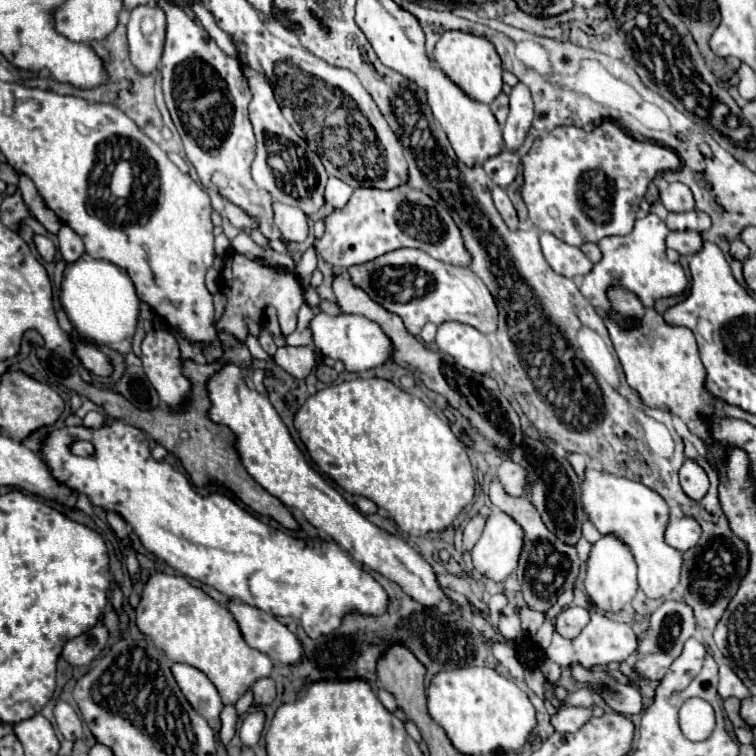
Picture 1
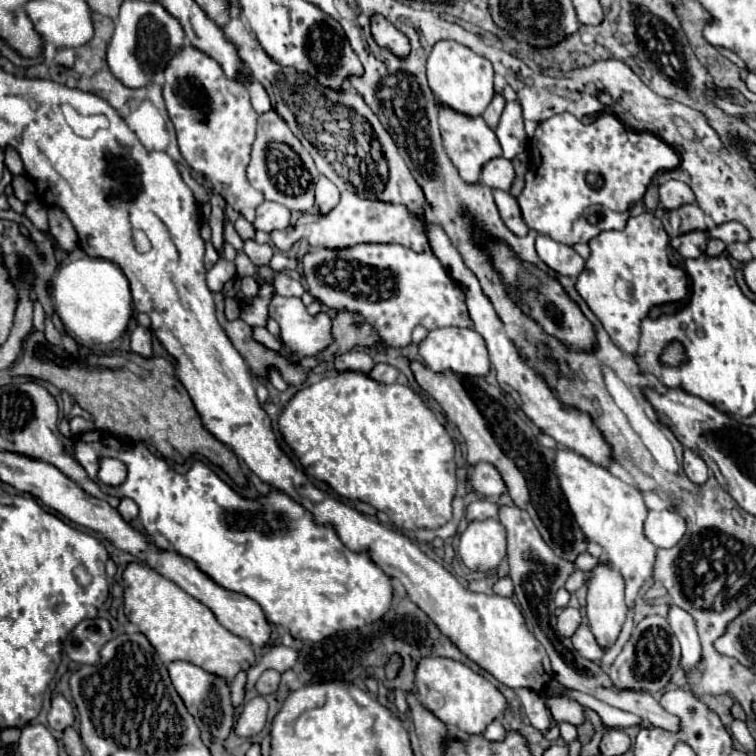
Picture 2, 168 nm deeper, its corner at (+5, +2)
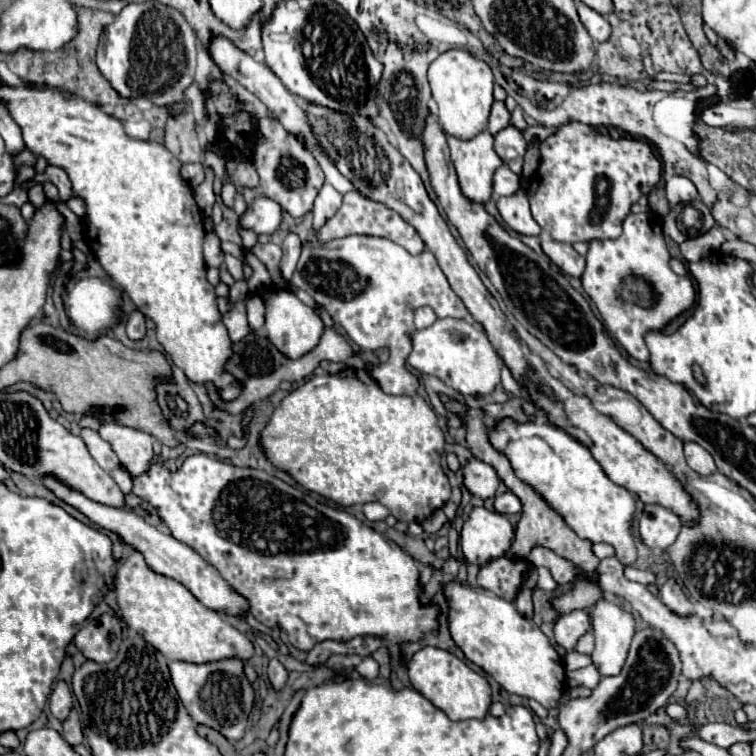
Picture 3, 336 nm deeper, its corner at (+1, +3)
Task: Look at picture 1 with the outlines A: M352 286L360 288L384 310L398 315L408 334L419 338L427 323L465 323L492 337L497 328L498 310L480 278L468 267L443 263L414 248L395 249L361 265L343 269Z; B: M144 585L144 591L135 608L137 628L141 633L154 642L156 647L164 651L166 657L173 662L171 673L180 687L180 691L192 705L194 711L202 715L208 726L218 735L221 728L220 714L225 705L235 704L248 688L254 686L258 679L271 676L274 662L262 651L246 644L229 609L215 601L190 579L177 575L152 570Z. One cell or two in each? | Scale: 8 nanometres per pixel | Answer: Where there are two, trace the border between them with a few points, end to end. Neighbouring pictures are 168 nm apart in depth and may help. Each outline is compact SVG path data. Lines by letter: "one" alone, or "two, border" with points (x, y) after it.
A: one
B: two, border (173, 663), (183, 662), (199, 668), (213, 684), (225, 704)

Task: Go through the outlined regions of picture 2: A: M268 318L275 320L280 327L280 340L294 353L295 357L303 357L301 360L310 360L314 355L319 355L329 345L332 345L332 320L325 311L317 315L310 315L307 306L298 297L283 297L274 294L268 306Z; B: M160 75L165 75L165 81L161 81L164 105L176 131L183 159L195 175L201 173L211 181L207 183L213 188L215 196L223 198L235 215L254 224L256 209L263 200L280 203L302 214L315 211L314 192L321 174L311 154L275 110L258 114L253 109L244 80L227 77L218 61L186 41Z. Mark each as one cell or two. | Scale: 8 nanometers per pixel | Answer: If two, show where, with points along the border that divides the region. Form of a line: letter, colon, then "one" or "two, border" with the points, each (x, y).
A: one
B: two, border (258, 114), (245, 175), (264, 199)

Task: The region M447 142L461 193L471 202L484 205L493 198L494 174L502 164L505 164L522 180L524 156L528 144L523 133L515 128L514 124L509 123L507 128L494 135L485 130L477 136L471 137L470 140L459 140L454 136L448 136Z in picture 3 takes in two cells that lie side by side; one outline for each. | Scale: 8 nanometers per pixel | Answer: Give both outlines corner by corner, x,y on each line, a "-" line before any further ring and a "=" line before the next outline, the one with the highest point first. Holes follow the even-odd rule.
509,123
504,130
494,134
494,150
497,156
521,180
527,146
523,133
512,123
=
485,130
477,136
471,137
470,140
459,140
454,136
448,136
447,142
461,193
471,202
484,205
493,198
494,174
503,164
494,150
494,135

